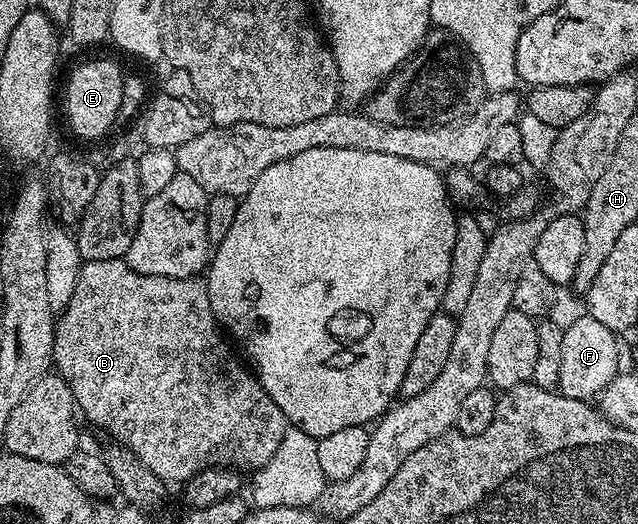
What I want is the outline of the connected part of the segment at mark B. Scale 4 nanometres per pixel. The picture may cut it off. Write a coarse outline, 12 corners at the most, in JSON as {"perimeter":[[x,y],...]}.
{"perimeter":[[85,262],[52,365],[161,481],[288,428],[205,288]]}

